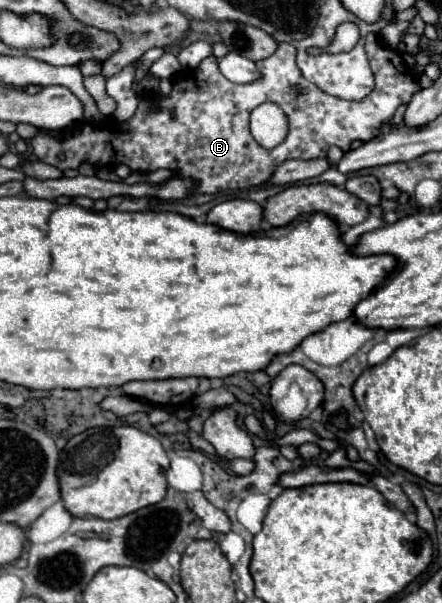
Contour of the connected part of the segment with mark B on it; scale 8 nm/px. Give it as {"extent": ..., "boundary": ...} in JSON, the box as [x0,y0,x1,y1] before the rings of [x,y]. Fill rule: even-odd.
{"extent":[32,33,420,193],"boundary":[[[374,33],[366,35],[364,49],[366,49],[366,55],[370,55],[370,67],[372,67],[376,85],[374,85],[372,93],[368,97],[364,97],[362,101],[344,101],[344,99],[326,95],[324,91],[318,91],[310,81],[302,79],[298,65],[296,65],[296,47],[290,43],[280,43],[278,51],[270,59],[256,63],[258,69],[262,71],[262,79],[258,79],[258,83],[238,85],[238,83],[228,81],[220,73],[216,57],[208,57],[202,61],[202,65],[198,69],[184,71],[184,73],[180,73],[180,77],[174,79],[174,89],[172,89],[170,97],[166,97],[166,99],[160,95],[144,97],[130,121],[126,121],[122,125],[116,121],[106,121],[104,127],[80,123],[78,127],[72,127],[68,131],[40,131],[36,137],[32,137],[32,149],[40,161],[54,165],[62,171],[78,169],[82,165],[82,161],[94,163],[94,165],[108,165],[108,161],[110,161],[110,163],[124,163],[132,171],[178,169],[182,177],[198,179],[196,193],[218,193],[218,191],[226,191],[226,189],[256,187],[256,185],[266,183],[270,179],[270,175],[274,173],[274,167],[278,167],[280,163],[284,163],[288,159],[322,159],[322,157],[326,157],[326,153],[332,145],[340,147],[342,151],[348,151],[352,141],[366,143],[366,141],[378,137],[382,133],[382,125],[394,117],[396,109],[400,105],[410,103],[412,95],[420,91],[420,83],[414,79],[414,75],[410,73],[410,77],[406,77],[406,65],[404,65],[400,51],[392,51],[386,45],[382,45],[380,37]],[[264,101],[278,103],[290,119],[290,131],[288,131],[286,141],[274,149],[260,147],[248,129],[248,119],[250,119],[252,109]],[[146,103],[162,103],[162,111],[158,111],[158,115],[146,115]],[[172,109],[176,111],[174,119],[170,117]],[[60,153],[64,153],[62,161],[58,159]]]}

